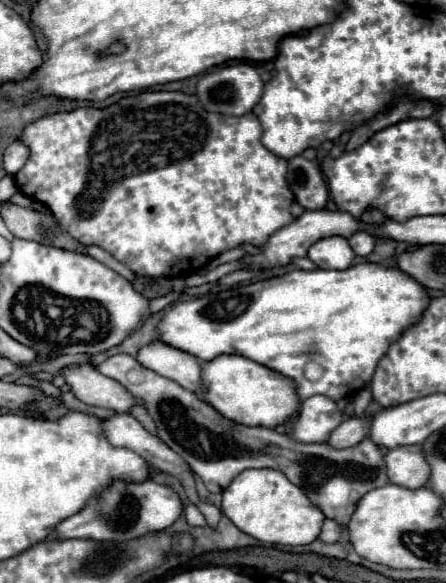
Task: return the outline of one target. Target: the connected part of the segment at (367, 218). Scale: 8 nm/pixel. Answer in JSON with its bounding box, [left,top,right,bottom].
[361,209,385,227]

